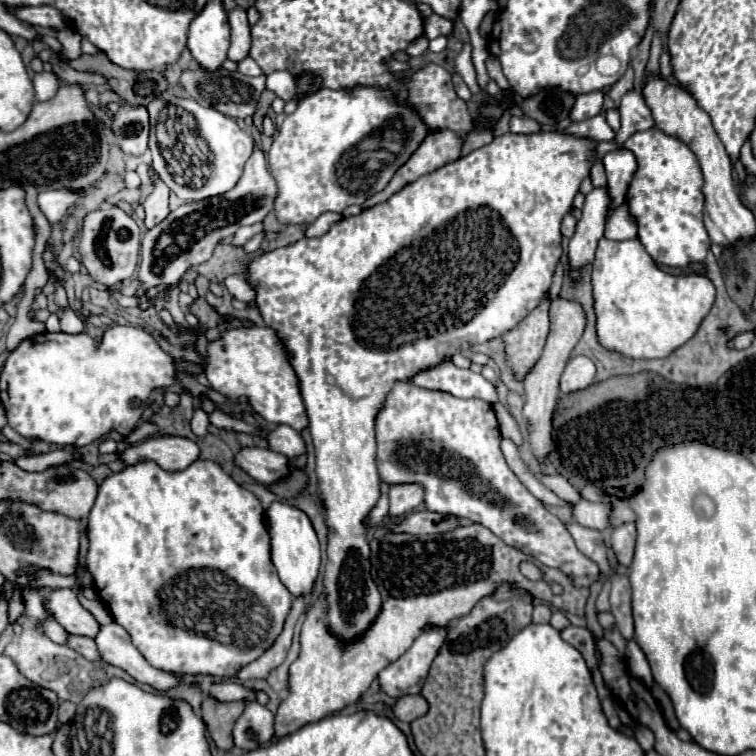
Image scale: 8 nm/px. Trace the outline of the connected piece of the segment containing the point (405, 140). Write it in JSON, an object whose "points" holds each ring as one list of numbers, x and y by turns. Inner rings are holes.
{"points":[[357,85,357,87,351,87,351,89,321,89,319,93,315,93,315,97,307,97,307,101,301,101,297,111,287,115,283,125,279,127,279,133,273,141,273,147,271,147,271,165,269,165,269,171,273,175,273,179,277,181,277,197,275,197,275,217,277,221,285,225,291,224,310,224,314,222,321,213,327,213,327,211,335,211,335,213,341,213,345,207,349,205,363,205,365,199,369,199,371,195,379,193,385,189,385,185,391,181,391,177,395,175,395,171,407,163,407,159,417,151,417,147,423,143,423,139,429,135,429,127,425,125,425,121,419,117,419,113,407,103,407,87,401,87,401,91,393,91,393,89,385,89,385,87,377,87,377,85],[403,129,411,129,407,137,403,137]]}

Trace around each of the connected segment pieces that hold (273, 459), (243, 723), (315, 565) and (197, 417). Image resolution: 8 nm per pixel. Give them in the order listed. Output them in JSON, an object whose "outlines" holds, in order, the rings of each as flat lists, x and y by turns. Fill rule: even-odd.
{"outlines":[[[241,447,235,457,235,465,241,467,245,473,249,473,255,481,263,485,271,485,277,479,287,475,287,457,281,453,275,453,271,449,259,449,259,447]],[[249,701,233,727,233,739,235,747,243,751,267,745,273,739,273,713,265,705]],[[273,501,269,509,265,511,265,525,267,533,271,539,271,561,279,573,279,579,283,585,297,597,299,593,309,595,313,589,313,581,319,575,319,565,321,565,321,551,319,551,319,541,315,535,315,529,309,521,309,517,287,503]],[[197,409,197,411,195,411,195,415,193,415,193,421,191,421,191,425,193,425,193,433,195,433,197,437,203,437,203,435,207,435,207,425,209,425,207,413,205,413,203,409]]]}

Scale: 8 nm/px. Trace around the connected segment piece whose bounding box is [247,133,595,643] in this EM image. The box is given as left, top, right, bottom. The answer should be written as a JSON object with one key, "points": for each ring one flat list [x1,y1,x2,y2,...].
{"points":[[505,133,501,137,495,137,491,145,485,145,483,149,477,149,475,153,469,153,467,157,457,159,451,165,437,169,435,173,419,177,411,185,405,185,391,199,371,209,363,209,359,215,345,217,343,221,335,223,329,229,329,233,325,233,323,237,319,239,305,237,289,247,263,253,261,257,249,263,247,281,257,291,257,307,265,319,265,325,275,329,279,337,285,341,285,347,291,351,291,365,299,377,301,395,309,415,309,431,311,431,315,459,317,459,317,467,315,467,317,487,325,509,325,525,329,529,327,563,323,573,323,587,327,593,327,629,343,643,353,643,357,637,361,637,381,613,381,593,375,581,371,579,369,527,365,525,365,519,369,517,371,509,377,505,381,495,379,473,375,465,375,413,379,413,395,381,407,381,417,371,435,367,447,361,453,353,461,349,469,349,475,343,485,343,489,339,501,337,507,329,513,329,527,313,531,313,531,309,539,305,539,301,543,299,543,293,547,293,551,287,553,271,561,257,561,231,559,231,561,219,565,213,571,211,573,197,579,191,581,181,589,175,593,159,595,159,595,145,593,141,587,141,587,139,575,139,571,135,557,135,557,133,533,133,533,135]]}

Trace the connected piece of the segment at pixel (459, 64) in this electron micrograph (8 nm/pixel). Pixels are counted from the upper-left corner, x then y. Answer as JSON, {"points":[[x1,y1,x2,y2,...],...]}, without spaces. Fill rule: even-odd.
{"points":[[465,43,463,51,455,57,455,71,463,77,463,81,467,83,467,87,471,91,481,91,481,87,477,85,475,67,473,67,473,61,471,61,471,43]]}

